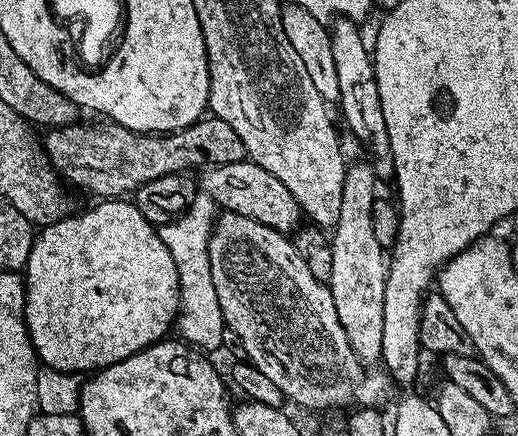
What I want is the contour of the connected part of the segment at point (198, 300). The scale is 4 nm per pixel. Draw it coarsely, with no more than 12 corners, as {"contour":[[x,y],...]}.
{"contour":[[198,194],[159,225],[178,266],[179,339],[205,353],[226,327],[210,278],[218,209]]}

